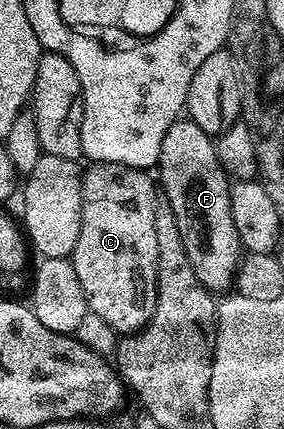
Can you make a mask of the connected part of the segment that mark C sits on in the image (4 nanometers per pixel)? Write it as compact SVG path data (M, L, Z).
M104 161L86 167L88 169L83 173L81 231L69 260L73 271L77 271L81 291L85 291L88 310L105 319L116 334L134 335L147 326L149 319L153 319L153 311L157 307L157 185L152 174L142 169Z

